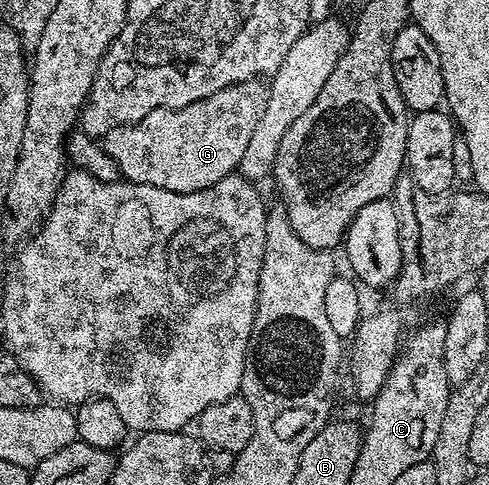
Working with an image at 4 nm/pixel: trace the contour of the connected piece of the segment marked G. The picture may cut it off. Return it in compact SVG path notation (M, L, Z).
M256 77L229 85L213 93L213 97L193 101L193 105L177 109L153 109L153 113L141 117L141 121L113 129L108 135L102 136L101 142L109 157L117 161L120 176L127 183L148 183L173 193L193 193L209 189L238 168L245 157L249 137L253 137L253 129L257 129L257 121L261 121L261 113L265 113L265 105L269 105L269 86L262 78Z

